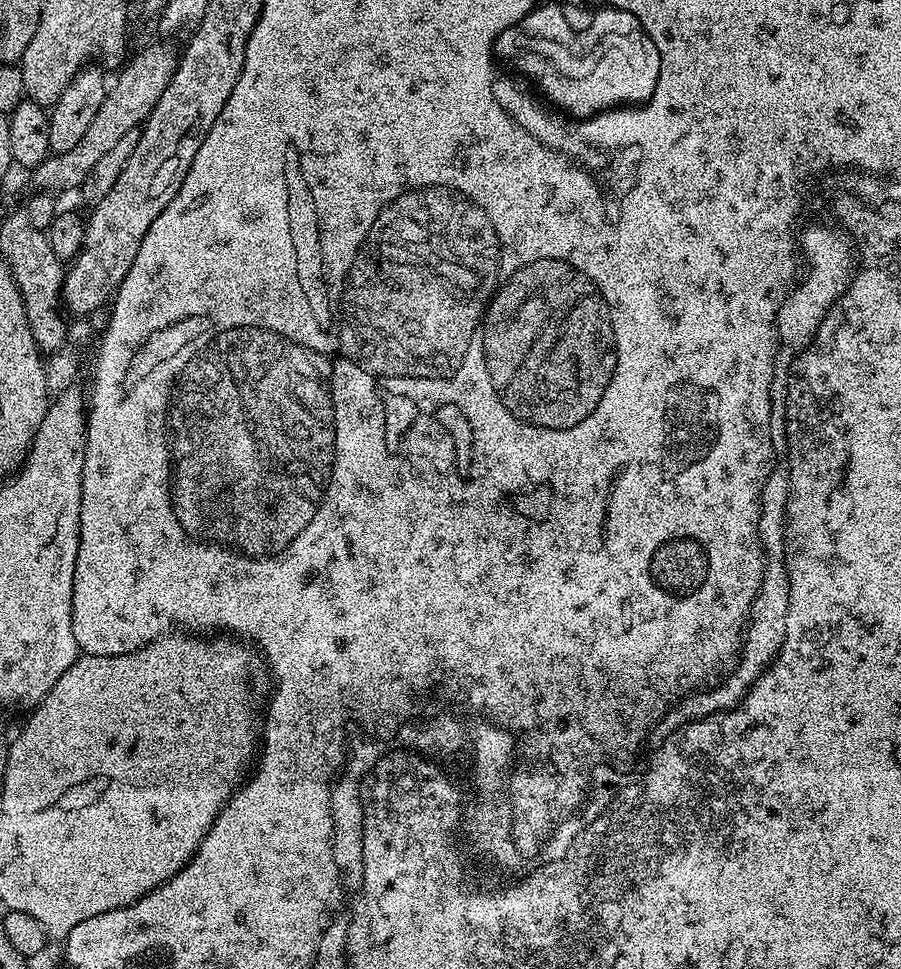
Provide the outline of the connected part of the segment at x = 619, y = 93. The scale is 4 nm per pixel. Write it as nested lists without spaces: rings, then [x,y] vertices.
[[[537,3],[536,7],[531,8],[521,20],[514,22],[506,30],[502,30],[498,34],[494,45],[494,52],[501,61],[504,59],[510,67],[517,68],[524,76],[529,76],[540,87],[541,93],[539,92],[539,95],[549,105],[555,106],[559,111],[572,118],[591,118],[598,115],[599,112],[608,111],[610,108],[643,105],[654,94],[656,83],[660,77],[660,55],[654,46],[654,42],[648,36],[648,28],[641,24],[637,16],[630,14],[624,8],[613,8],[611,6],[605,6],[605,8],[579,8],[576,4]]]

